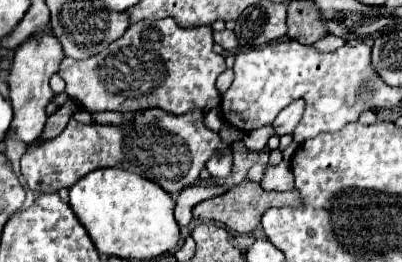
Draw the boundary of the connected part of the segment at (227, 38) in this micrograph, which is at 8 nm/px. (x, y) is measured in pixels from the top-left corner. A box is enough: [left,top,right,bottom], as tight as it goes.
[213,29,237,51]

